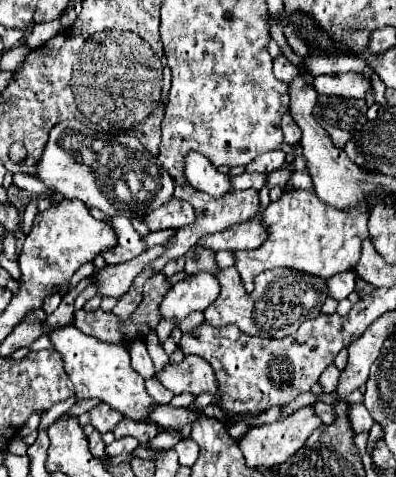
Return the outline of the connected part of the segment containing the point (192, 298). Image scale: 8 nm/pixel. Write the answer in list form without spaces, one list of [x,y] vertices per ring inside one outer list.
[[[206,272],[186,276],[168,290],[160,304],[160,314],[164,320],[172,320],[178,326],[184,318],[188,318],[188,314],[206,310],[218,294],[220,286],[216,276]]]

